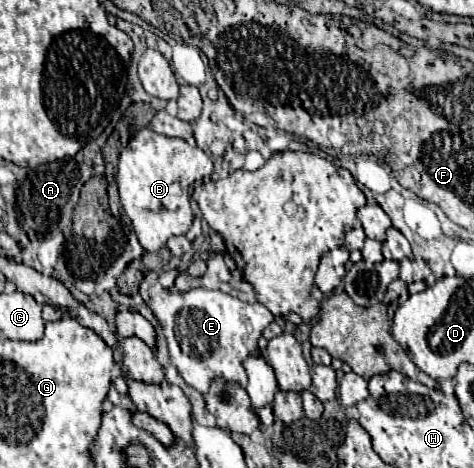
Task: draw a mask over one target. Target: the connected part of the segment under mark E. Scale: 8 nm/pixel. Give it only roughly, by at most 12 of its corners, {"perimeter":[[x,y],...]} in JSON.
{"perimeter":[[202,287],[148,305],[172,363],[208,393],[246,387],[242,359],[274,315]]}

